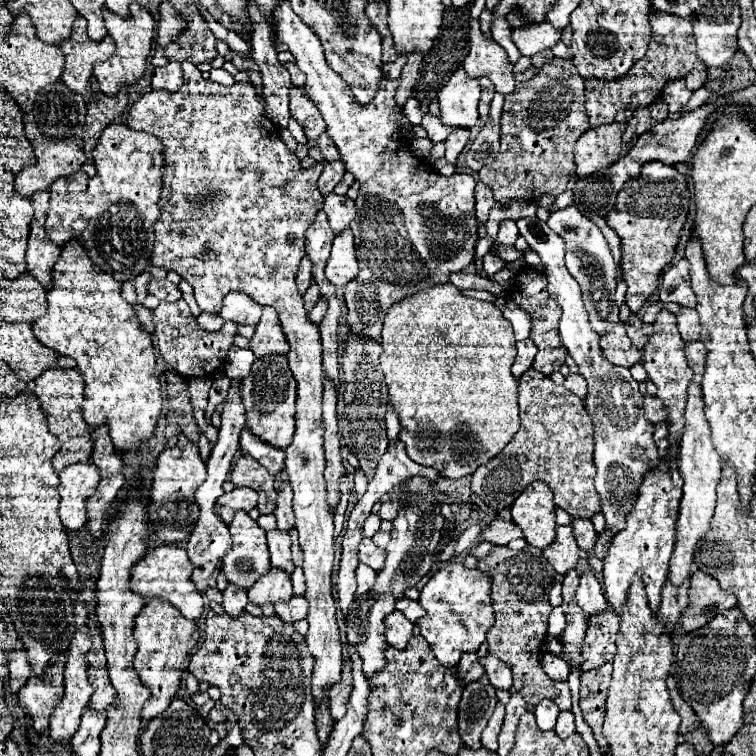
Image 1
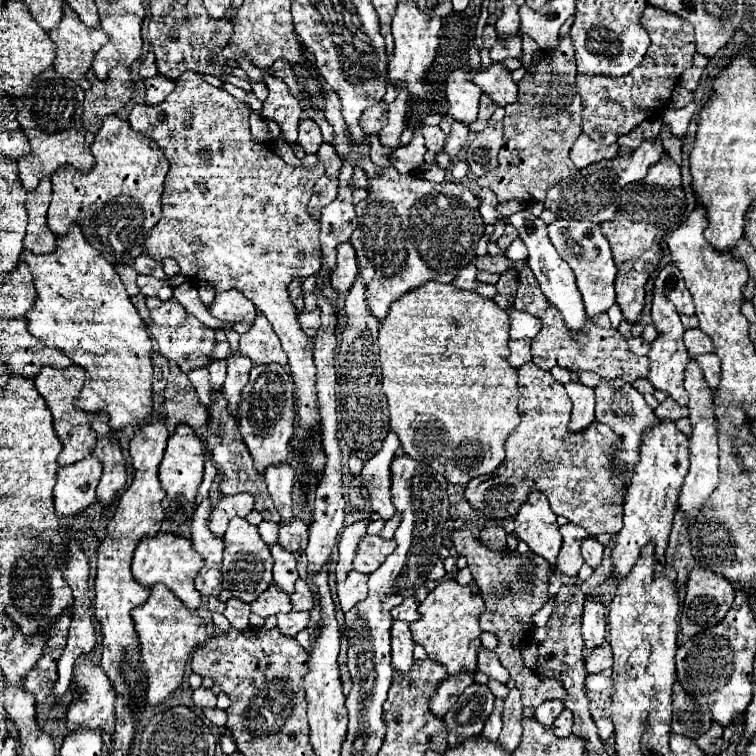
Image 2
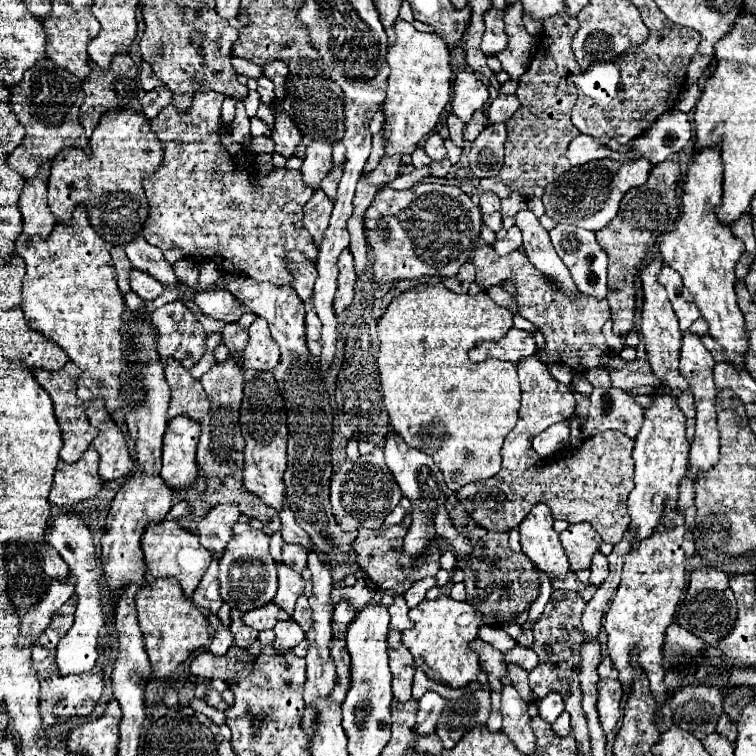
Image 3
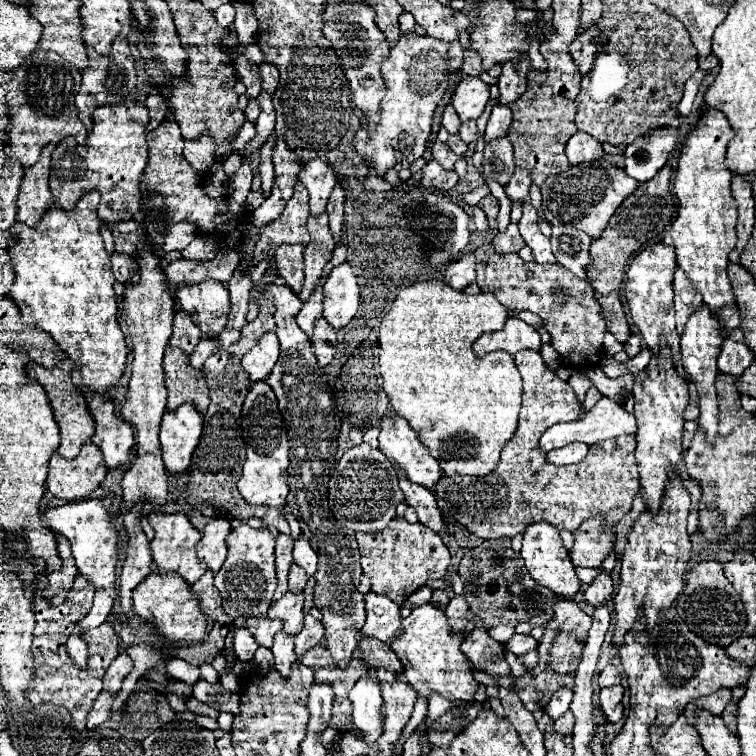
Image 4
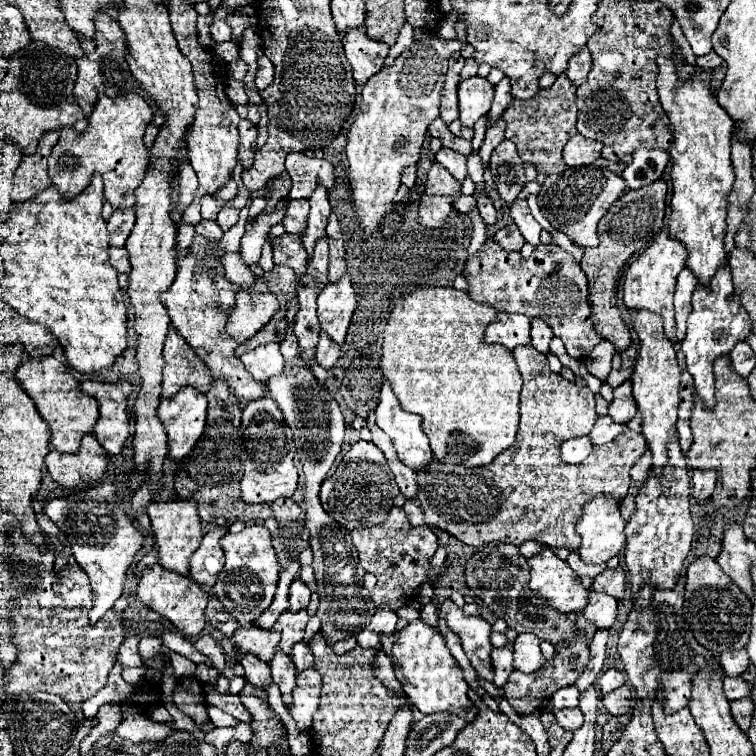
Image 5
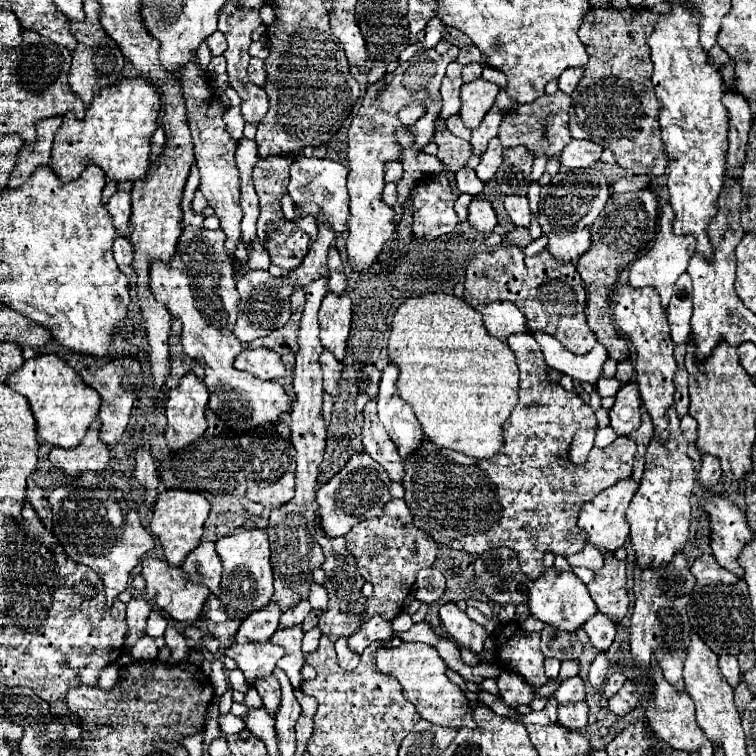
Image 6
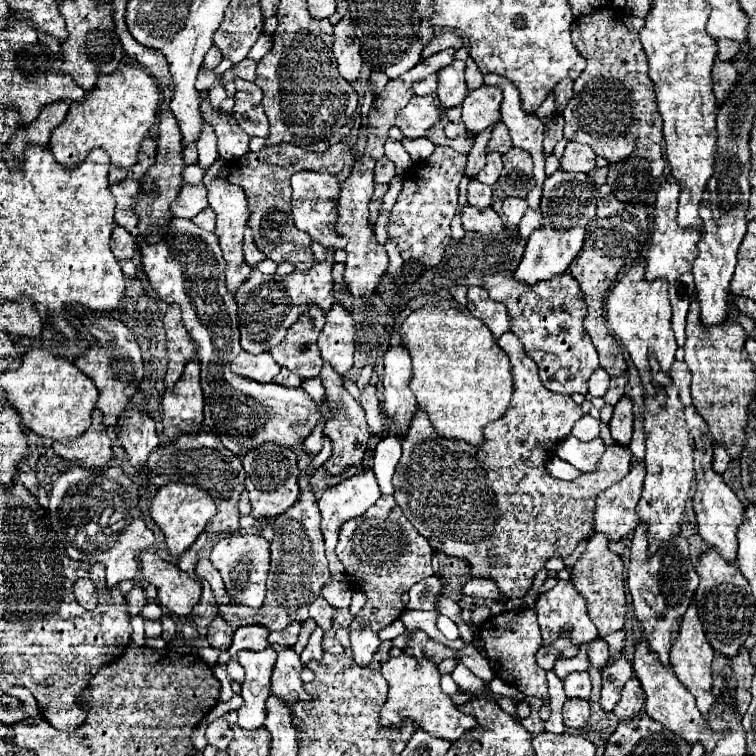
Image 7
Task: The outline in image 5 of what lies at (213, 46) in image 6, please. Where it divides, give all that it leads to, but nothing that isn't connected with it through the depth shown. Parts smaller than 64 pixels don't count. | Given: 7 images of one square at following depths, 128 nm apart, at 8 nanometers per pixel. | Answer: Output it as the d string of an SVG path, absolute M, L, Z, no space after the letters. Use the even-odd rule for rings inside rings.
M224 20L214 22L212 28L210 28L210 36L214 38L214 42L226 42L226 40L230 40L230 28L228 28L228 24L224 24Z

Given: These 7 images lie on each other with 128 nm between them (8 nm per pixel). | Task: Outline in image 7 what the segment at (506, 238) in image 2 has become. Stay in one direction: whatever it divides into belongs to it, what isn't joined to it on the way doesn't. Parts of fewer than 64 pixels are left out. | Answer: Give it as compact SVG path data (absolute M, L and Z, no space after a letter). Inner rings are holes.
M528 208L528 212L524 214L524 218L518 224L518 232L522 238L528 238L534 230L538 230L542 226L542 212L540 210L532 210Z

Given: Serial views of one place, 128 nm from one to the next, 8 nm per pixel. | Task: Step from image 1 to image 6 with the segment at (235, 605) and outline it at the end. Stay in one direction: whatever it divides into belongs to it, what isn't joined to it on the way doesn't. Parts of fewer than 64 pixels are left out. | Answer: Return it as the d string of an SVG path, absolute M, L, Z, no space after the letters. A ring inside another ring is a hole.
M268 676L268 678L264 678L264 680L258 680L258 682L256 682L256 690L258 690L258 694L262 696L262 704L264 704L266 712L274 716L274 714L278 712L280 698L282 698L280 682L276 680L276 676Z

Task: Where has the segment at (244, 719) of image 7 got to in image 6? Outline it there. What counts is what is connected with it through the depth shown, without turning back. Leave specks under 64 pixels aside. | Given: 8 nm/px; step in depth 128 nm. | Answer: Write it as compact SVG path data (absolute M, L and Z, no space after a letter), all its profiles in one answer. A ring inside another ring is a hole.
M250 642L250 644L234 644L228 650L219 648L214 656L219 658L224 654L236 660L236 664L244 672L248 684L254 686L256 680L266 678L274 672L274 666L282 658L284 650L280 646L274 646L272 642L264 642L264 644ZM231 713L220 715L218 718L218 725L221 732L224 734L238 734L246 728L244 718L238 718Z

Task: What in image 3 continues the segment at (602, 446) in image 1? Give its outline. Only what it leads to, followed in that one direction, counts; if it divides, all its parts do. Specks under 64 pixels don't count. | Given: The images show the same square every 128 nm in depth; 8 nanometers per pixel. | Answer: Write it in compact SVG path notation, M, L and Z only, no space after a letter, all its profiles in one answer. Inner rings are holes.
M522 210L516 214L516 226L524 234L524 250L530 262L548 278L554 280L560 290L568 294L576 294L578 288L572 284L572 276L566 268L566 264L556 254L548 232L540 226L538 218L530 210ZM594 388L590 394L590 412L582 424L584 439L606 430L619 430L630 438L636 436L644 420L644 408L634 402L634 398L616 388Z

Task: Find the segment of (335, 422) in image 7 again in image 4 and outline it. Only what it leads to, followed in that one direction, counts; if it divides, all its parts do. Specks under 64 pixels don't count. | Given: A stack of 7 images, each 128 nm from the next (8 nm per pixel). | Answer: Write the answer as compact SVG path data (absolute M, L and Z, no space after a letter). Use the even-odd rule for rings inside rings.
M320 318L316 322L314 336L312 336L312 348L314 348L318 364L326 366L332 362L334 352L336 352L336 344L338 344L336 342L336 330L332 330L332 326L324 318Z

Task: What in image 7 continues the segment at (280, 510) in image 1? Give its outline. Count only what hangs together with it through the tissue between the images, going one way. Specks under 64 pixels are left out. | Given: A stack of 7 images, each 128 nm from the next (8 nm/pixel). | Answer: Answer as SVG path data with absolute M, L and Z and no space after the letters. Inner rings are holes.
M294 622L292 626L288 626L286 630L282 630L282 632L272 632L270 636L268 636L268 644L272 646L272 644L282 644L282 646L294 646L296 644L296 638L298 638L298 634L300 634L300 622Z

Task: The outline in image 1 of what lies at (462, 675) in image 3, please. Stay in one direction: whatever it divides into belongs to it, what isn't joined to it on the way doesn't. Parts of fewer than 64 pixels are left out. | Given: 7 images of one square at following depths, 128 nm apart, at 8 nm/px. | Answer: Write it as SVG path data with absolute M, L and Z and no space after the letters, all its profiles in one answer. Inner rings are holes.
M460 562L444 564L422 588L418 602L426 614L416 620L416 624L444 668L454 668L464 652L478 652L480 644L486 640L486 632L494 624L490 576L480 570L466 570Z

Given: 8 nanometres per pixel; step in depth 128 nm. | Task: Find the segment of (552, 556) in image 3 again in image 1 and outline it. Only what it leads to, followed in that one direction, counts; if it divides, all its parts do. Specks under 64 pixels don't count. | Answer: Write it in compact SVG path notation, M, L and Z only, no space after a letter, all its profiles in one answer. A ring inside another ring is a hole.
M544 482L530 484L512 506L512 520L520 526L524 540L536 548L548 548L556 538L552 492Z

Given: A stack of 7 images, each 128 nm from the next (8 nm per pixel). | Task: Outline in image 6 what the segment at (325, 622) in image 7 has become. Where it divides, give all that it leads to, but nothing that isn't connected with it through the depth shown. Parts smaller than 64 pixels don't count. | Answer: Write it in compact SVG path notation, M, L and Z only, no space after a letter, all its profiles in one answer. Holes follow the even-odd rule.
M312 582L312 592L310 592L308 602L310 602L310 606L312 606L314 610L324 612L324 610L328 608L328 594L326 594L326 590L324 590L320 584Z

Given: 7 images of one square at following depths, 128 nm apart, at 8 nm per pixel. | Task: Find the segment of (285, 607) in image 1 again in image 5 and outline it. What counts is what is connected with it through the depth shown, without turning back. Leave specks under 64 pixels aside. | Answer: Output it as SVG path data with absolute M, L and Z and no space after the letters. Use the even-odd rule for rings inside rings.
M278 650L274 660L270 662L270 670L272 670L272 678L278 684L280 692L282 692L282 700L284 706L290 708L292 706L292 690L296 688L296 670L290 658L282 656L282 652Z

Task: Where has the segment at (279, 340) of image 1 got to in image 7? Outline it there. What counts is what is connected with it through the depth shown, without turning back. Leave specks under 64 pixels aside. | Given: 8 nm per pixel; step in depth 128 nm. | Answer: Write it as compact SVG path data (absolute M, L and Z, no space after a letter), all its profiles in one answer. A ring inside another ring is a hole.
M244 350L230 362L230 368L236 376L250 378L250 380L256 380L262 384L272 382L274 376L280 372L280 366L274 362L274 358L268 352L254 356Z

